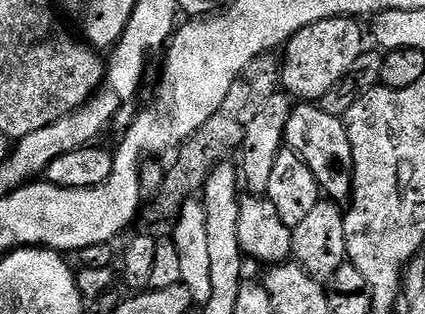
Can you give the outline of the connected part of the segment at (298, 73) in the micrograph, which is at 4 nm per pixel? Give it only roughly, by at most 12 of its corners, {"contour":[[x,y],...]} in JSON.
{"contour":[[352,17],[306,25],[282,51],[280,82],[318,101],[366,50]]}

